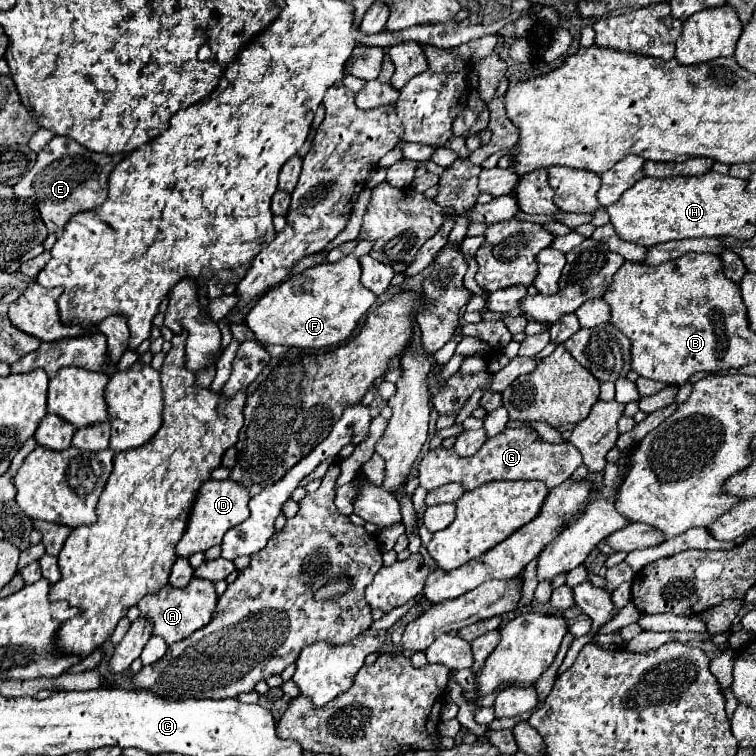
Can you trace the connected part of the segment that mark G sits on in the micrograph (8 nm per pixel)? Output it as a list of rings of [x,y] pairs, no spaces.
[[[506,428],[498,436],[488,438],[484,446],[470,458],[462,458],[454,450],[446,448],[430,450],[422,456],[418,472],[420,486],[424,486],[426,490],[434,490],[450,482],[460,482],[466,490],[474,490],[484,482],[492,480],[540,480],[548,488],[554,488],[562,484],[566,478],[570,478],[580,464],[582,454],[570,442],[548,444],[528,428]]]

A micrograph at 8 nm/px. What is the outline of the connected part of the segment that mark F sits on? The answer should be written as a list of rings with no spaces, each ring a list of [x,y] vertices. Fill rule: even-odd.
[[[350,254],[336,264],[322,262],[308,268],[264,294],[248,314],[248,328],[262,344],[296,348],[330,348],[342,344],[358,326],[358,320],[376,302],[376,296],[360,282],[360,264]]]

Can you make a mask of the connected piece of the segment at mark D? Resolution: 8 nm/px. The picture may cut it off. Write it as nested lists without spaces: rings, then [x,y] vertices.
[[[206,480],[200,486],[198,496],[196,496],[196,500],[192,504],[186,532],[184,532],[182,540],[176,544],[176,554],[188,558],[188,556],[192,556],[196,552],[206,552],[208,548],[212,548],[216,544],[222,544],[222,536],[232,526],[238,526],[240,522],[244,522],[248,518],[248,514],[250,514],[248,502],[250,502],[248,490],[238,486],[236,482],[232,482],[232,480],[222,480],[222,482]]]

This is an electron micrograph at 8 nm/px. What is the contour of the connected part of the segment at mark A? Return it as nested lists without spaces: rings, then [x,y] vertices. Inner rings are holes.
[[[192,576],[192,582],[184,590],[168,584],[160,590],[160,594],[144,596],[142,602],[138,604],[138,608],[140,608],[140,616],[146,616],[152,622],[152,628],[154,628],[152,634],[164,638],[166,644],[170,646],[182,638],[188,638],[198,628],[206,626],[212,618],[216,602],[218,602],[218,596],[214,592],[214,584]]]

